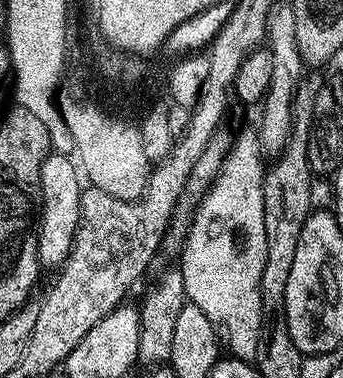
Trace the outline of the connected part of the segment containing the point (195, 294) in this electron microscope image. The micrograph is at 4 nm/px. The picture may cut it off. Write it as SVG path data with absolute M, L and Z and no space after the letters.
M254 132L243 133L234 142L230 142L227 155L223 159L223 164L216 175L215 180L206 186L205 192L198 198L199 206L192 212L189 217L186 237L182 242L181 256L183 262L178 262L177 268L183 273L183 282L185 283L185 291L187 292L187 301L190 304L201 307L201 311L205 311L205 319L209 319L209 323L213 323L213 331L217 335L220 346L230 356L236 357L238 361L254 362L255 352L259 349L259 336L263 330L263 308L261 307L261 267L265 267L265 207L263 206L263 174L265 172L265 163L263 165L261 158L261 150Z

